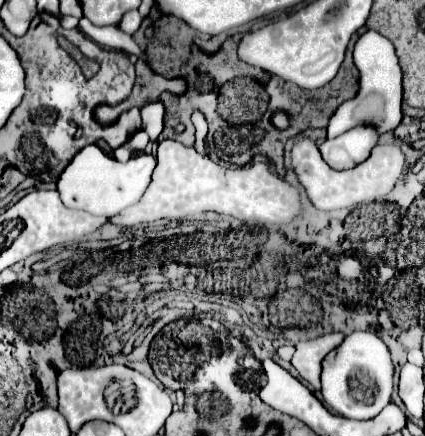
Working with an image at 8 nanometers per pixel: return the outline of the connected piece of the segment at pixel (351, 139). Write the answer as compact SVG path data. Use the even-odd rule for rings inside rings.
M359 126L337 138L331 138L331 140L327 138L319 146L319 152L331 168L347 170L363 162L369 156L371 148L377 144L377 140L379 140L379 134L373 128Z

